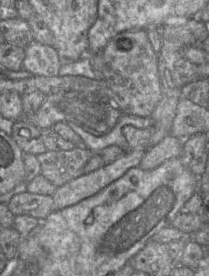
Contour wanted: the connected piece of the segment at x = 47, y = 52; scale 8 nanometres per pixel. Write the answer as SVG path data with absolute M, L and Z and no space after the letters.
M33 40L24 49L23 70L34 74L34 76L58 76L62 58L53 46L44 45Z

